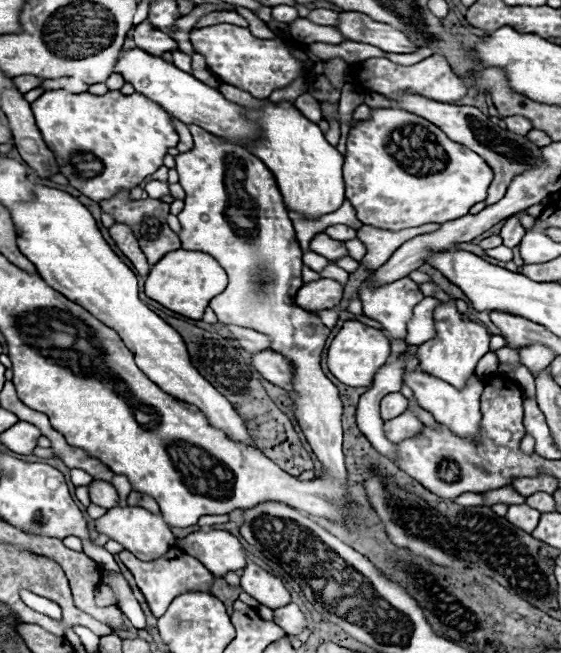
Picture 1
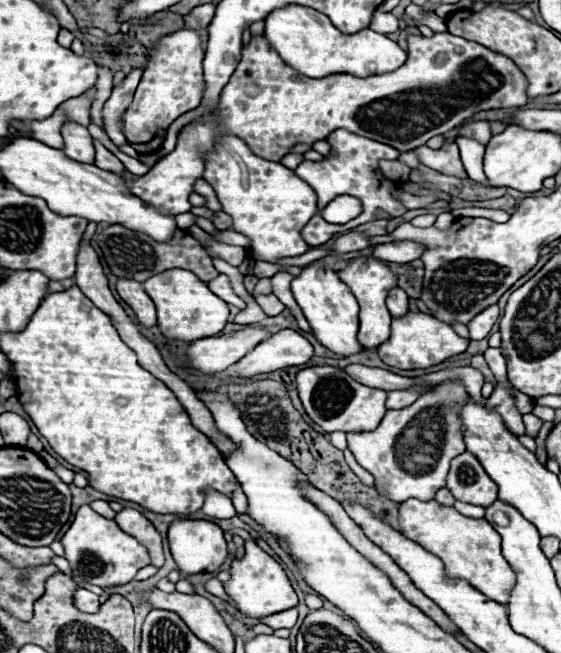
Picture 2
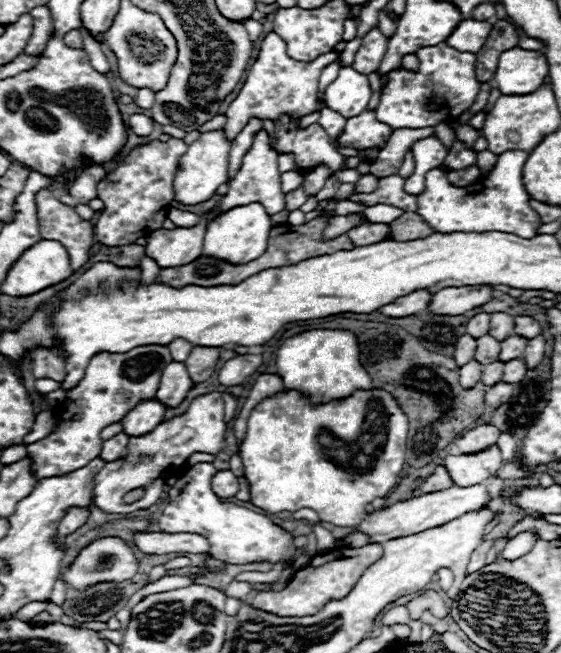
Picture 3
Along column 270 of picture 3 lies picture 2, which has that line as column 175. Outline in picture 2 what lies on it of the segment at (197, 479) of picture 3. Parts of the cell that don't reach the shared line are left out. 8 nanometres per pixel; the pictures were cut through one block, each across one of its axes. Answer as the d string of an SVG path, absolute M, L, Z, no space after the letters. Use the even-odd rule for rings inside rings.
M176 520L176 522L172 522L168 528L168 542L170 542L174 562L178 564L180 572L188 574L188 576L214 572L228 558L228 548L226 548L222 528L208 520Z

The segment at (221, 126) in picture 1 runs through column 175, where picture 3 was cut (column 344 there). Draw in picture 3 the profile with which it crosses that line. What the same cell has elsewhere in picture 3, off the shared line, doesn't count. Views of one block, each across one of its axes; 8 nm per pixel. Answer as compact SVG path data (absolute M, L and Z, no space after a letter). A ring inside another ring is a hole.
M342 66L338 78L326 86L324 100L328 108L340 112L344 118L352 118L366 110L372 90L366 74L360 74L352 66Z

